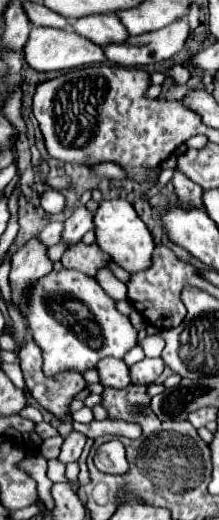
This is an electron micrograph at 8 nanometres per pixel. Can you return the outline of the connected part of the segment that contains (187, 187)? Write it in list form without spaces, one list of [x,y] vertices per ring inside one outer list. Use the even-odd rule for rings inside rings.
[[[174,169],[174,177],[172,177],[172,183],[176,187],[176,193],[178,193],[178,199],[182,203],[192,203],[196,207],[202,207],[202,189],[200,185],[196,185],[194,181],[188,181],[188,177],[184,177],[184,173],[180,173],[178,169]]]

